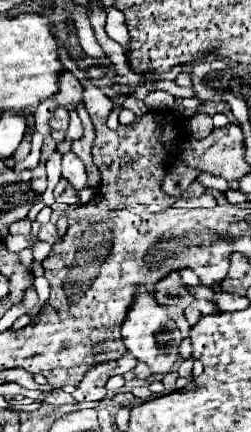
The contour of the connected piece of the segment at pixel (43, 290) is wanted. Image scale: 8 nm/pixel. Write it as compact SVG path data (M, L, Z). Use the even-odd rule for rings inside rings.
M41 276L34 277L33 285L38 294L39 301L37 305L35 305L27 313L36 316L50 297L50 284L44 276Z

